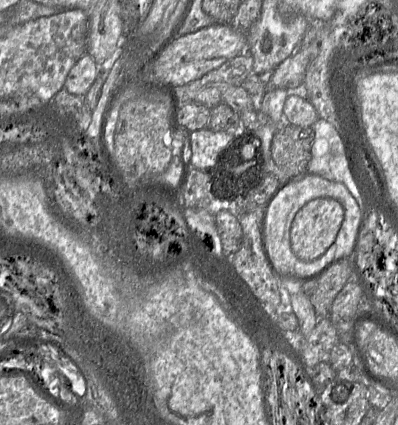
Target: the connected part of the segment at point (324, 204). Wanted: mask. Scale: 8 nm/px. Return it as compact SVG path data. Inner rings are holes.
M317 198L306 203L290 229L294 255L304 262L319 259L335 242L343 219L344 209L336 200Z

